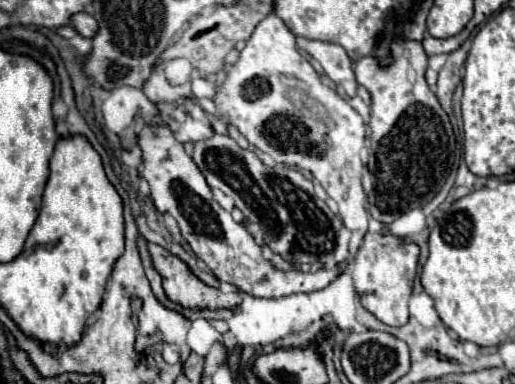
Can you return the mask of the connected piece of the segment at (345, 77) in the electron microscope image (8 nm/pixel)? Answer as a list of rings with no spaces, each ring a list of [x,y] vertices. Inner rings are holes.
[[[298,36],[296,44],[306,50],[312,58],[316,58],[320,62],[320,66],[324,68],[326,76],[336,84],[336,86],[344,86],[346,88],[346,96],[352,98],[356,96],[356,78],[354,72],[350,68],[350,58],[346,54],[346,50],[340,44],[332,44],[332,42],[320,42],[320,40],[308,40]]]

